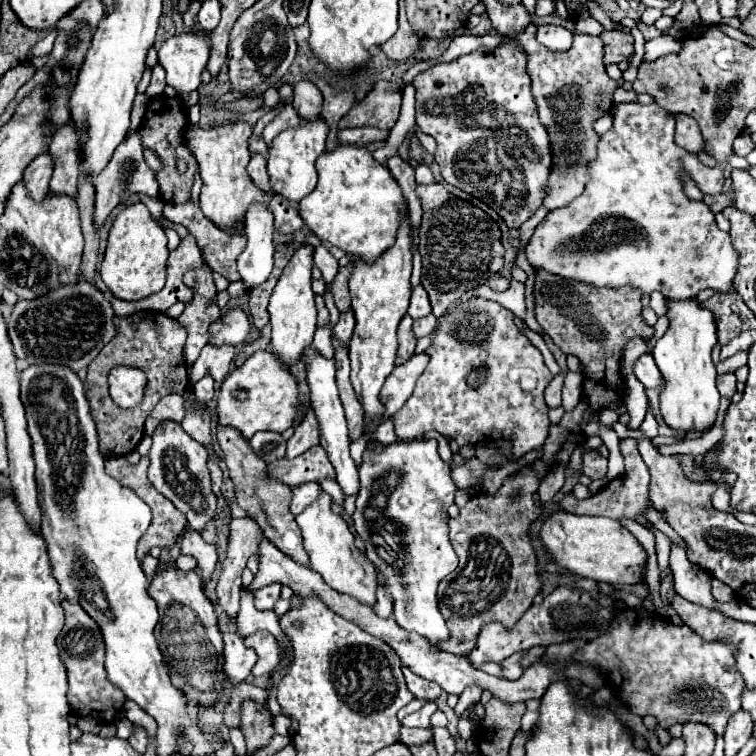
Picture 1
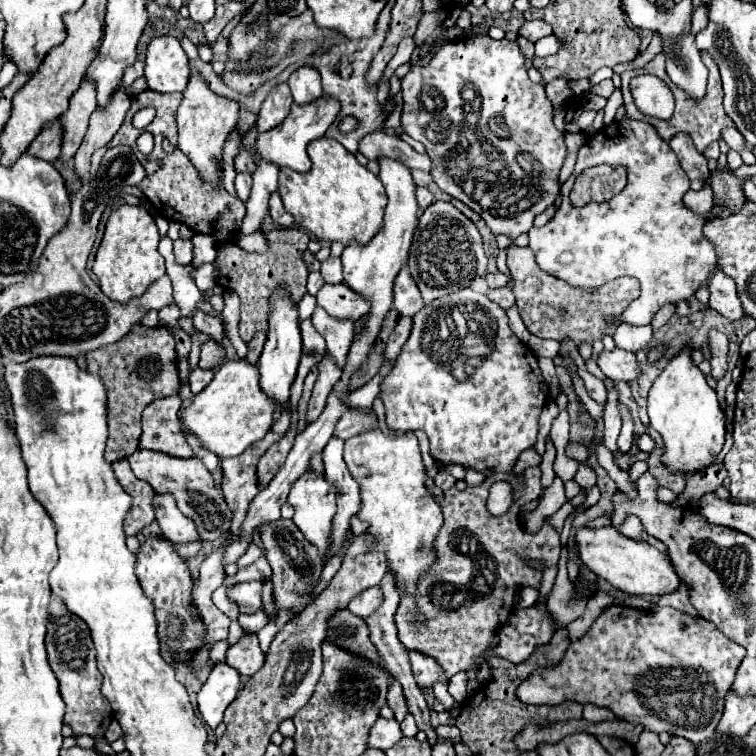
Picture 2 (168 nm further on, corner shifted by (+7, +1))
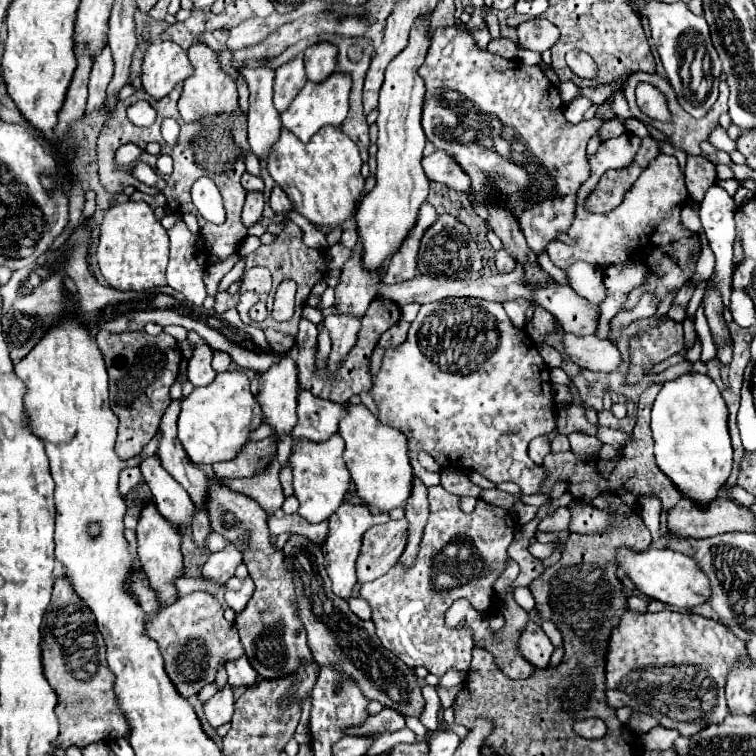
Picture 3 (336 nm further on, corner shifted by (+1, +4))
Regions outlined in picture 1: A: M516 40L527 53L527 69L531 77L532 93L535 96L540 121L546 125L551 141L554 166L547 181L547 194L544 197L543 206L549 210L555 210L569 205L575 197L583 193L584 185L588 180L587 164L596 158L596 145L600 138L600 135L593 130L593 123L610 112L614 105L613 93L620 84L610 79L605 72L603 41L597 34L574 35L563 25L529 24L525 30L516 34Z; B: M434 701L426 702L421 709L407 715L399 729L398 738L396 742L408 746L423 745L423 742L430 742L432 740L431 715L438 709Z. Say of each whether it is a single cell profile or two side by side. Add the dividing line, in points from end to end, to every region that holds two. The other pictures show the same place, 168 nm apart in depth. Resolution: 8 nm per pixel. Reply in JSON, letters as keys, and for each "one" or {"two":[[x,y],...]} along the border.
{"A":{"two":[[537,26],[535,37],[552,50],[560,51],[569,48],[574,35]]},"B":{"two":[[402,726],[419,728],[429,726]]}}

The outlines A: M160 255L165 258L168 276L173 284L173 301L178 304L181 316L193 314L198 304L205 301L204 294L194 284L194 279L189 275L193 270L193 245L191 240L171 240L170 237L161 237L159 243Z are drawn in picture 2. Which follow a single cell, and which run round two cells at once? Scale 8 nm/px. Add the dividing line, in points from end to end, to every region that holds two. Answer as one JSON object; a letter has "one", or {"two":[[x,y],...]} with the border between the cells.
{"A":{"two":[[173,241],[172,252],[174,260],[179,264],[190,265]]}}

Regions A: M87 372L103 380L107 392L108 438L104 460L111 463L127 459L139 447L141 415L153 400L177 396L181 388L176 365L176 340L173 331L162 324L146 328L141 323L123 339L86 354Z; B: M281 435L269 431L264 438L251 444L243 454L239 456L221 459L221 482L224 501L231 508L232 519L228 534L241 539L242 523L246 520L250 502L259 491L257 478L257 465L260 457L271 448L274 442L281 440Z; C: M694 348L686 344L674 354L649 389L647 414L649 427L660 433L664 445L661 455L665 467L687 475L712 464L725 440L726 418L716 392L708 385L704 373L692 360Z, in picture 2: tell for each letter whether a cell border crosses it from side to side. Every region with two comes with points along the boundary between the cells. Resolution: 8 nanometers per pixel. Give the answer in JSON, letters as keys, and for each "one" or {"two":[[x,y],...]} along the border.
{"A":"one","B":"one","C":"one"}

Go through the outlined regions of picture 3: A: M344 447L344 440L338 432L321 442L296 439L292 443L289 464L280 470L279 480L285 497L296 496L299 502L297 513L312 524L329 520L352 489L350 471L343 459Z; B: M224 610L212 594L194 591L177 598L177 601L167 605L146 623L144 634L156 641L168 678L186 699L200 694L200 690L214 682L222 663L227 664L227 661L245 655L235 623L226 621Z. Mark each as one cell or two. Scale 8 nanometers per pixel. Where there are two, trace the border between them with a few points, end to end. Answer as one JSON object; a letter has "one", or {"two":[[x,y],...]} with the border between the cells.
{"A":{"two":[[289,464],[293,493],[295,495]]},"B":"one"}

